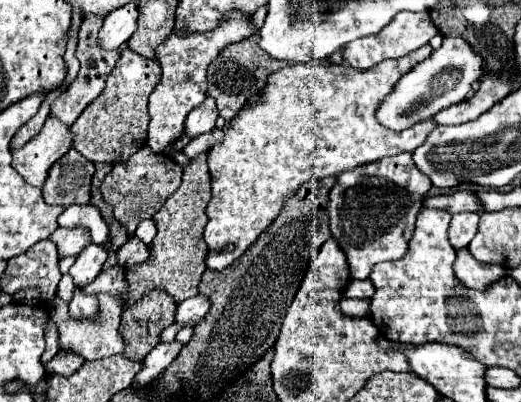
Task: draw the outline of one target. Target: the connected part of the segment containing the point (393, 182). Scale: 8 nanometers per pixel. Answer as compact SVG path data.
M410 153L372 161L370 165L348 169L346 173L340 173L336 177L336 185L328 195L330 201L326 213L330 217L332 237L338 241L340 249L346 255L352 279L368 279L376 263L396 261L398 257L404 257L422 203L424 207L444 209L452 215L464 211L482 211L480 201L464 189L442 195L426 195L430 187L430 179L416 169Z

